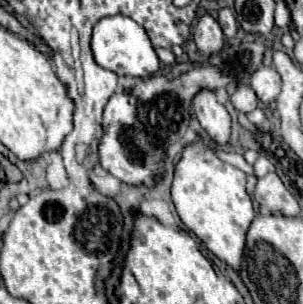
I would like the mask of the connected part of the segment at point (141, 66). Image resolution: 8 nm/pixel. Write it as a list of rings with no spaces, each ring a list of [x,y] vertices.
[[[110,16],[110,18],[102,18],[96,26],[94,26],[94,34],[92,34],[92,54],[94,60],[106,68],[116,72],[118,76],[136,76],[136,78],[146,78],[152,76],[160,70],[160,60],[148,40],[146,30],[136,24],[132,18],[126,16]]]

